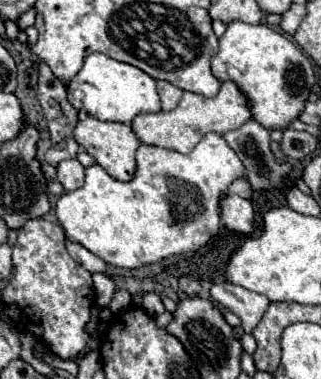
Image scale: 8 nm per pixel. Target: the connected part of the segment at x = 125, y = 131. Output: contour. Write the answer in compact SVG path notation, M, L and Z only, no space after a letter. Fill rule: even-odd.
M82 115L74 127L74 137L96 159L96 163L108 171L108 175L112 175L118 181L130 181L130 177L134 175L134 169L136 169L134 155L140 145L140 141L134 135L130 125L106 123L106 121L98 121L92 115Z

